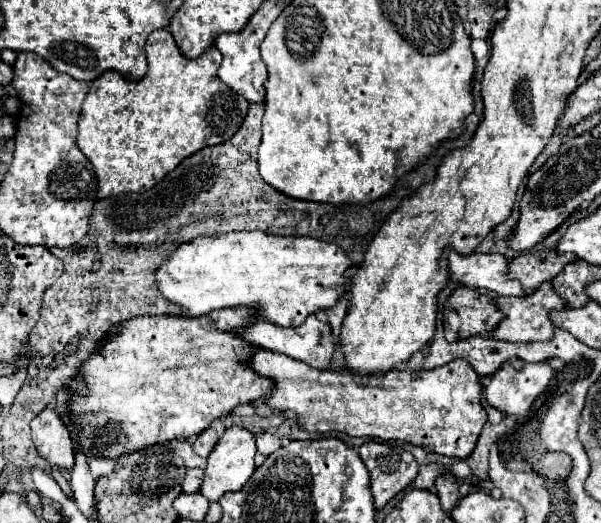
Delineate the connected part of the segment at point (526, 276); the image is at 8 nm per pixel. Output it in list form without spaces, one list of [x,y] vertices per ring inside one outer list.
[[[540,250],[534,254],[520,254],[518,258],[510,260],[510,278],[522,284],[526,294],[532,294],[542,282],[552,280],[562,268],[574,262],[574,254],[558,254],[554,250]]]

